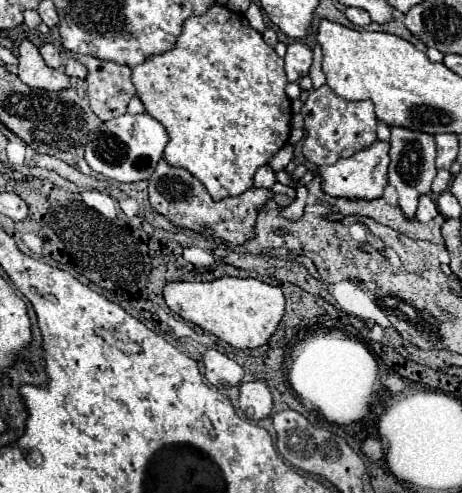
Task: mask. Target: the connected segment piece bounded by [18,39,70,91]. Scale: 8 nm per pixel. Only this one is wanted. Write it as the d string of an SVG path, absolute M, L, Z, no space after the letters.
M20 41L18 45L18 77L32 89L44 91L64 91L70 87L68 75L50 69L42 59L38 49L28 41Z

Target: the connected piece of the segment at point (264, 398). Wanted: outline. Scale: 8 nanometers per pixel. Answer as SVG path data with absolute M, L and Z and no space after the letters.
M260 381L242 383L238 403L248 419L264 419L272 411L272 395Z

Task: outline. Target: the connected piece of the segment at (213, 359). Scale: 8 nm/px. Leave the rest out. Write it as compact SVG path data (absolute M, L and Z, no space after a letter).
M208 349L204 353L204 367L206 367L206 379L214 385L214 387L238 387L242 383L244 377L244 369L228 359L226 355L222 355L216 349Z

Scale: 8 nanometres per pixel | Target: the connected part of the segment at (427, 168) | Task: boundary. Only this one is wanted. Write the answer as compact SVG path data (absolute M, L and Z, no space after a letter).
M392 127L390 137L390 167L388 167L388 183L398 191L398 205L408 221L416 219L416 207L420 195L430 193L432 179L436 175L436 143L432 135L424 135L418 131L408 131L404 127Z

